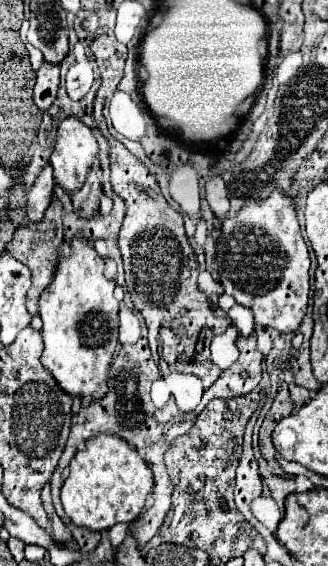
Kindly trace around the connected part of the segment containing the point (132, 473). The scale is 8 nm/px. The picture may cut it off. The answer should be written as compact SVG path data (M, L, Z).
M98 435L86 441L84 449L70 461L70 475L62 485L60 497L74 525L90 531L106 531L114 523L132 523L142 513L152 489L152 471L138 451L120 437Z

